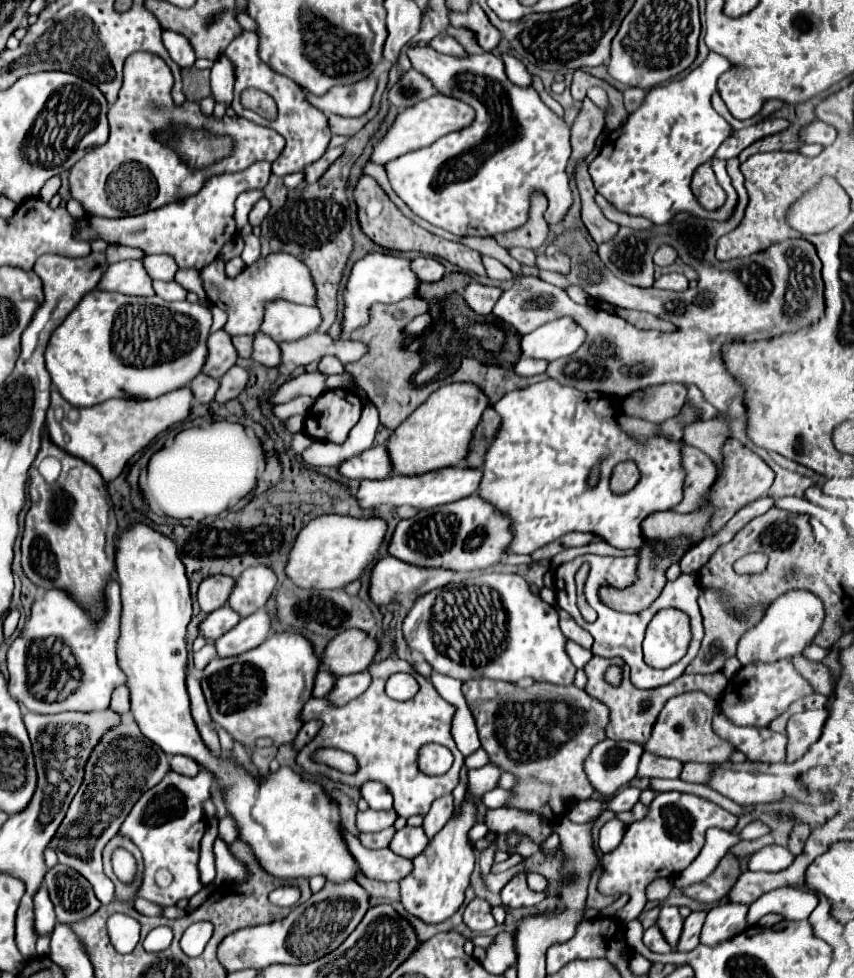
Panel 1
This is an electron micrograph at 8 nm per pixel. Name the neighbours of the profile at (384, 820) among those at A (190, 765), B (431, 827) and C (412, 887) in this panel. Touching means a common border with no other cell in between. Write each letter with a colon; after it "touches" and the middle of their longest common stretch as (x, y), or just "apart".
A: apart
B: apart
C: apart

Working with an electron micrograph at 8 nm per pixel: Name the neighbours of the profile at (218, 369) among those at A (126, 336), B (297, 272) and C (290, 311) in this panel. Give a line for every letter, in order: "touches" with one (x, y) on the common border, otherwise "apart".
A: touches (207, 351)
B: touches (227, 332)
C: apart

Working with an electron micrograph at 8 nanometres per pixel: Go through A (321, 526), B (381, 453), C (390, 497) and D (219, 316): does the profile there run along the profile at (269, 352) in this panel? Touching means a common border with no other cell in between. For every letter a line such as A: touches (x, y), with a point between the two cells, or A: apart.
A: apart
B: apart
C: apart
D: apart

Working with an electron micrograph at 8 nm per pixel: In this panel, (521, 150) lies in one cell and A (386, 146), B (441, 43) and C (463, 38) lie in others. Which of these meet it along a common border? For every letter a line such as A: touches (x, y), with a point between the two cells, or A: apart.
A: touches (445, 135)
B: touches (433, 48)
C: touches (476, 54)

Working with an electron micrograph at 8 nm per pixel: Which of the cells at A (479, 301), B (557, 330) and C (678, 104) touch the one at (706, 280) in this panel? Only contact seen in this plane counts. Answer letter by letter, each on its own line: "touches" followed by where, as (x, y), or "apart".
A: touches (496, 302)
B: touches (575, 322)
C: touches (704, 218)

